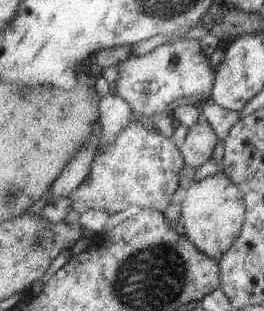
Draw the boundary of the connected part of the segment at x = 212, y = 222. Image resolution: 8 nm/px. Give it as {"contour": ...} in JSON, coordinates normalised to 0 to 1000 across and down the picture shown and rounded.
{"contour":[[[837,543],[818,563],[750,579],[708,608],[705,640],[686,659],[693,752],[769,817],[826,842],[909,756],[928,678],[920,621]]]}

